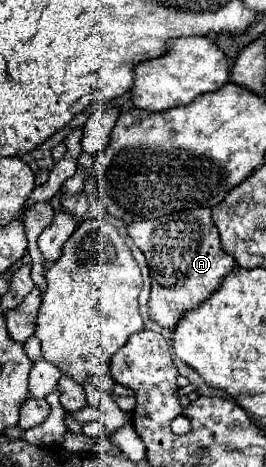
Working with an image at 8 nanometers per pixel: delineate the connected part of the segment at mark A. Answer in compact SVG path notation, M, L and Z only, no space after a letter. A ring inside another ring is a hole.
M198 207L192 211L170 213L152 221L130 223L128 235L144 253L150 267L152 293L148 301L148 315L168 331L174 331L180 315L192 307L198 307L218 289L224 275L236 267L234 259L224 251L220 243L220 235L212 223L210 209Z

